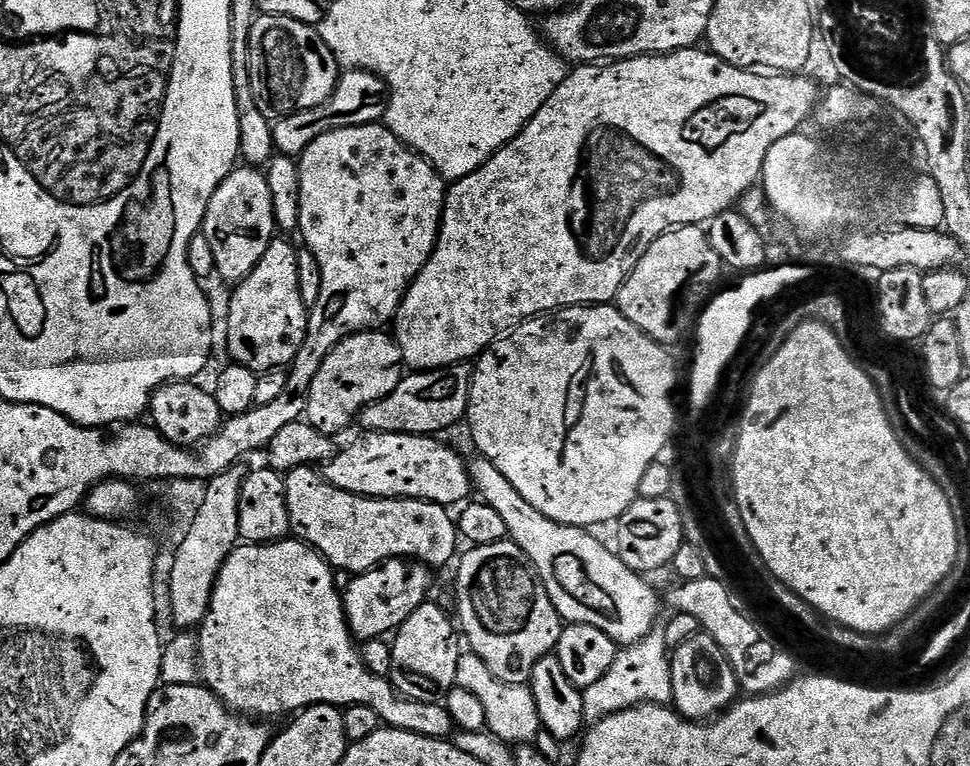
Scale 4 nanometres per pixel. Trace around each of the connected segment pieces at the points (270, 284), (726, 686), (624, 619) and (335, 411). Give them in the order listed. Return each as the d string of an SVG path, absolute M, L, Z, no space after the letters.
M273 238L258 266L254 266L252 273L233 287L236 289L228 300L228 352L235 363L257 374L269 372L271 368L287 369L306 338L310 308L302 302L302 294L298 290L300 252L288 240L291 239Z
M697 634L682 642L671 653L673 676L673 696L671 703L675 711L685 720L708 722L721 715L720 700L732 702L737 699L736 691L741 691L741 684L736 678L736 671L730 666L726 654L707 634Z
M489 460L471 461L468 477L472 479L475 495L506 522L508 539L527 554L561 621L598 626L618 646L636 644L646 638L658 623L656 615L660 604L662 608L662 600L641 573L630 570L609 545L607 548L602 541L595 540L591 531L567 527L534 510Z
M373 330L360 332L357 336L348 336L338 345L332 353L322 362L318 374L314 374L314 386L310 386L310 402L306 419L314 425L322 434L333 438L339 437L343 428L348 428L359 417L360 411L366 406L377 404L386 394L390 394L400 385L400 381L406 372L406 365L402 358L402 350L396 345L387 331Z

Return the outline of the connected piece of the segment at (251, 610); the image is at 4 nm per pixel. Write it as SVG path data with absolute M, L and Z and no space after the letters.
M285 538L274 544L250 544L244 542L229 554L213 588L213 596L209 604L208 613L198 628L198 643L200 645L200 671L203 683L229 710L245 718L288 715L288 717L291 717L293 714L299 714L305 708L312 708L316 704L333 704L335 708L341 710L347 710L352 706L370 706L370 710L374 710L374 714L378 714L380 721L390 728L406 730L407 732L413 732L419 736L434 738L435 740L448 740L451 737L451 732L454 732L452 715L448 713L447 707L443 703L423 704L421 700L412 700L408 696L403 696L393 686L391 679L375 676L364 665L364 659L360 656L360 648L354 643L352 631L348 629L348 619L344 613L344 597L335 588L332 565L319 552L313 552L310 545L295 538Z

